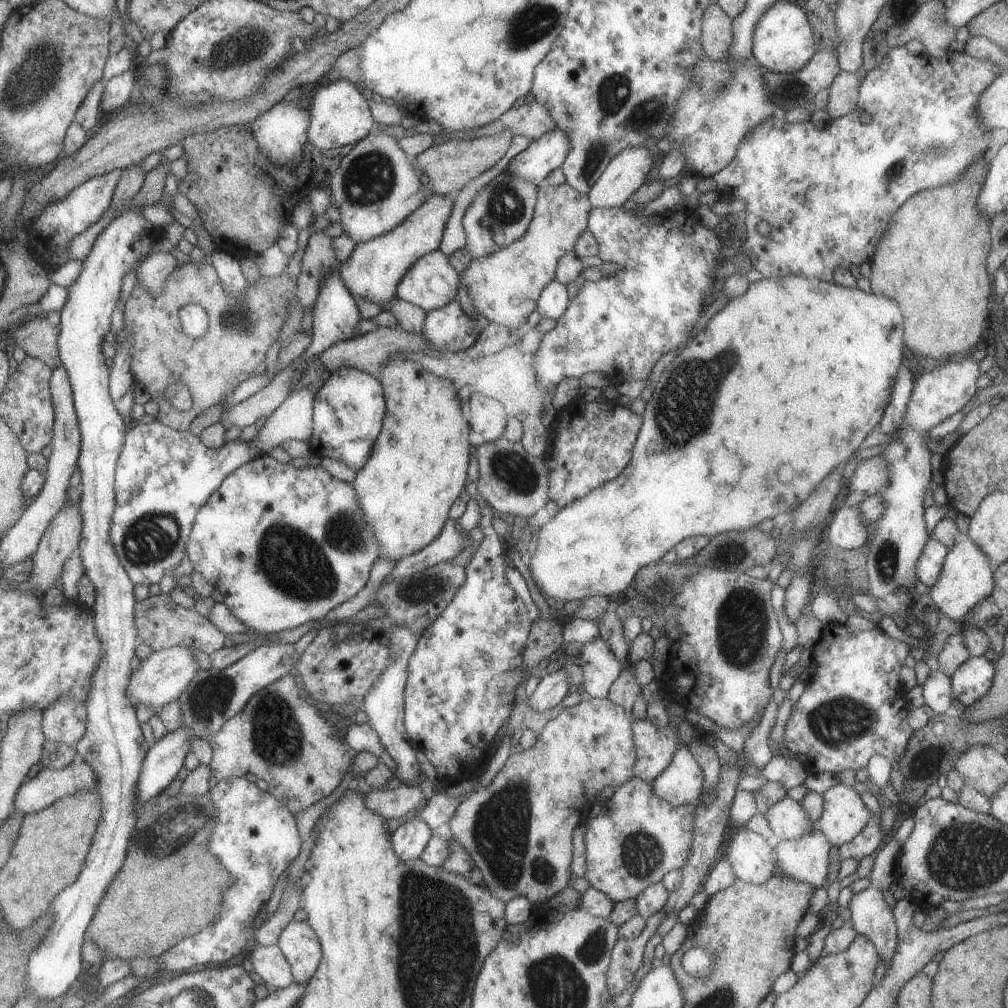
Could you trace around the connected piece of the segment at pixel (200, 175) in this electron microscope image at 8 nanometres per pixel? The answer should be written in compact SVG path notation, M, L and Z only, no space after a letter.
M223 125L213 130L187 135L181 142L186 153L187 164L184 177L176 183L178 191L197 209L205 232L215 243L236 258L256 256L269 245L275 244L280 228L289 222L291 209L313 189L325 190L330 198L329 183L337 170L341 157L345 156L352 145L334 149L315 148L305 142L301 160L292 169L275 166L258 148L252 132L246 125Z

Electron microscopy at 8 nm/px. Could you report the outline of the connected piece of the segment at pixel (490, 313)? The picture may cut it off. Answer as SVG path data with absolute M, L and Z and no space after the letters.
M566 182L559 186L541 184L537 188L534 213L525 234L494 253L473 257L465 271L459 274L461 282L467 287L472 306L478 316L485 317L489 323L508 329L525 329L527 316L536 310L536 300L548 282L554 279L554 272L559 258L566 252L573 251L579 235L587 230L588 214L591 210L586 194L577 192Z

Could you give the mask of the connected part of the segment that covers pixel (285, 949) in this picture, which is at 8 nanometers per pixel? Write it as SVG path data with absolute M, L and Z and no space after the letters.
M289 920L279 933L277 946L289 963L294 982L307 983L322 957L319 939L309 923Z

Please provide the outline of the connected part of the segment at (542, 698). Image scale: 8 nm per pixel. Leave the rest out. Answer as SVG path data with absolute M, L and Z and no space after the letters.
M561 667L560 669L543 675L535 690L528 698L528 705L537 712L546 711L561 702L570 686L569 673Z

